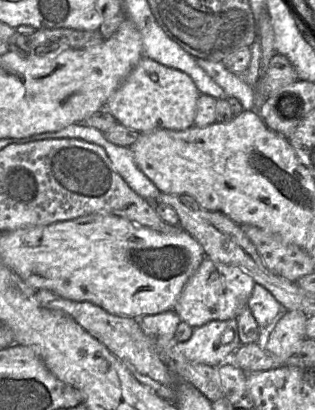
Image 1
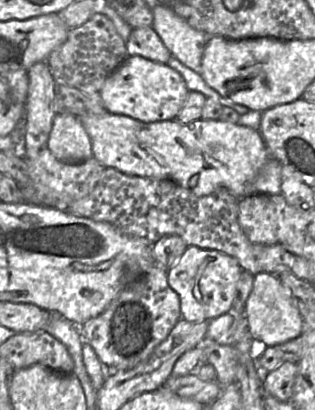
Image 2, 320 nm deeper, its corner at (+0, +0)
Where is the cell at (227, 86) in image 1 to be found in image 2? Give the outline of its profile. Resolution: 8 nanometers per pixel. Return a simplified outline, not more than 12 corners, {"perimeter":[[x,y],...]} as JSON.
{"perimeter":[[159,4],[151,27],[173,57],[200,75],[208,35]]}

